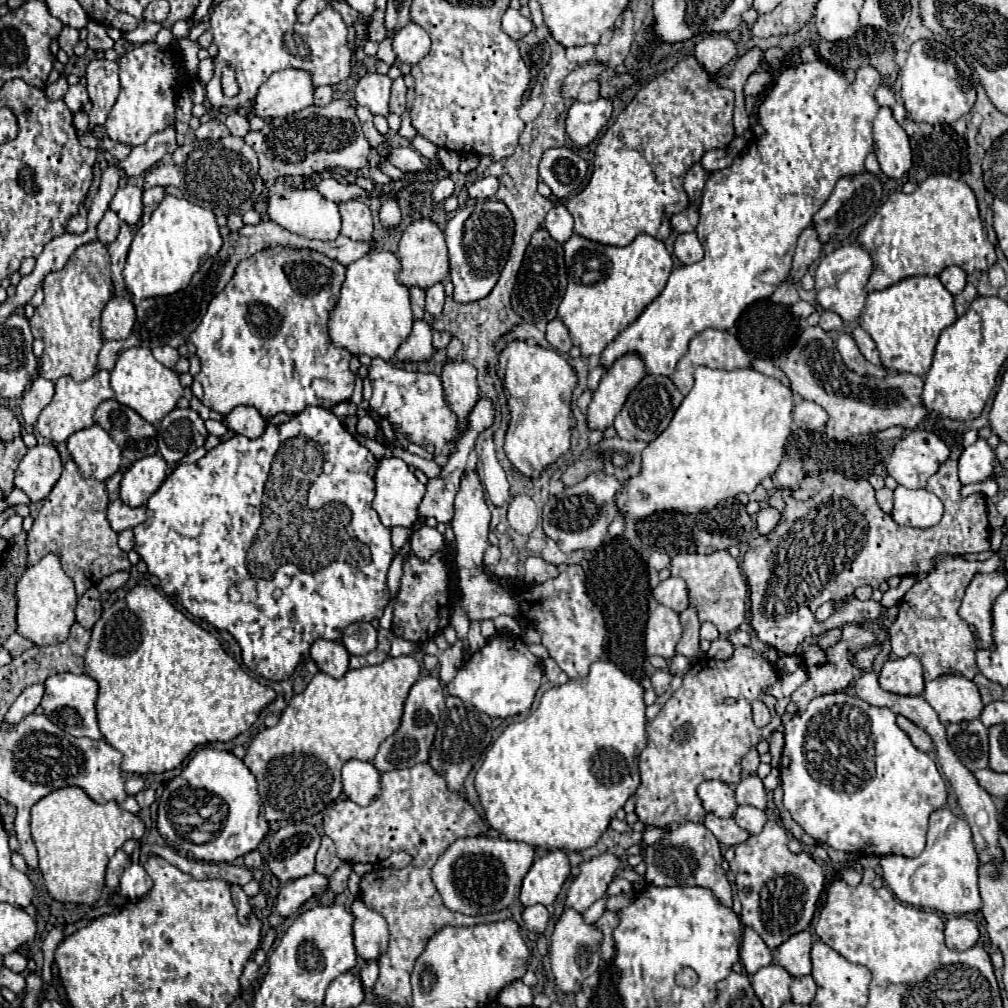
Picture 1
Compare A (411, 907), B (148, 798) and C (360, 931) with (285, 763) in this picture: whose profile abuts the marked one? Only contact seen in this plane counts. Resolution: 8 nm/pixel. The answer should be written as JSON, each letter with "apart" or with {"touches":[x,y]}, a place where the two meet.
{"A":{"touches":[332,802]},"B":"apart","C":"apart"}

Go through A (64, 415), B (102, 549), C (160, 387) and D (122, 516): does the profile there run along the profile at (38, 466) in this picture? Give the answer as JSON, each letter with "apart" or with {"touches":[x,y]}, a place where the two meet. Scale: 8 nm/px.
{"A":{"touches":[48,442]},"B":{"touches":[55,483]},"C":"apart","D":"apart"}

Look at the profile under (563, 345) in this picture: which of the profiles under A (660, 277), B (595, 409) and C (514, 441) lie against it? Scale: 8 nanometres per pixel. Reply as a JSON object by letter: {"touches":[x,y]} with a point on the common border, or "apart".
{"A":{"touches":[566,329]},"B":"apart","C":{"touches":[558,351]}}

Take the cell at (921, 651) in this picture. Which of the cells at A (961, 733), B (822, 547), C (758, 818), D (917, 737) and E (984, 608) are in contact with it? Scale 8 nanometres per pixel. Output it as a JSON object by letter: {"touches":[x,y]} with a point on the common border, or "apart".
{"A":"apart","B":{"touches":[941,555]},"C":"apart","D":"apart","E":{"touches":[960,604]}}

